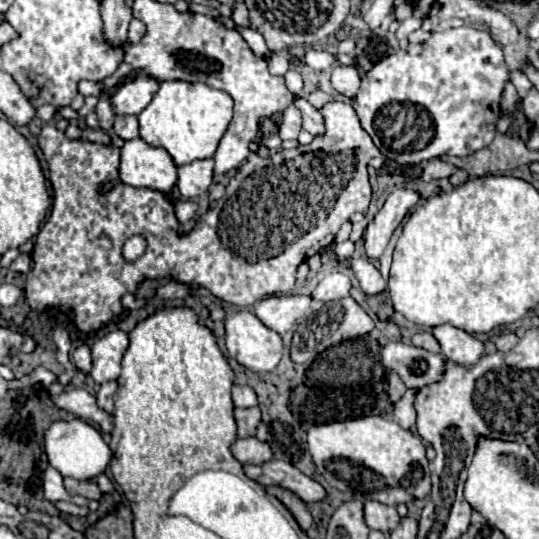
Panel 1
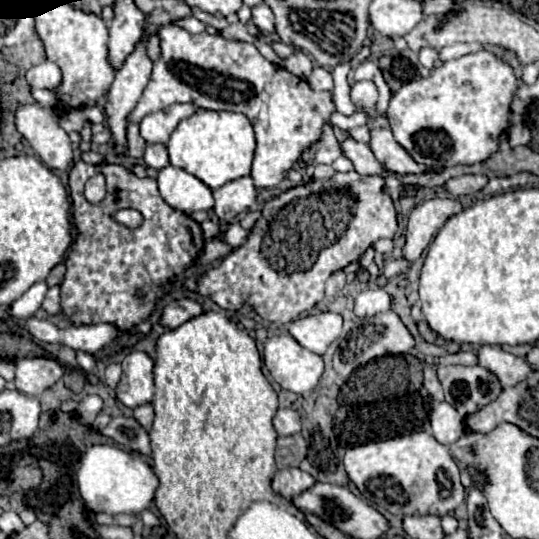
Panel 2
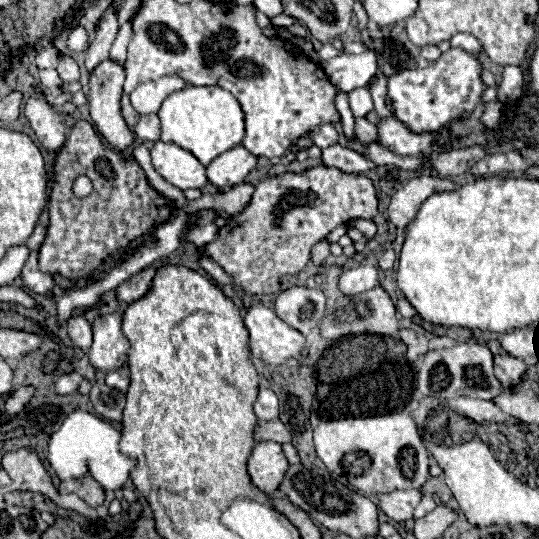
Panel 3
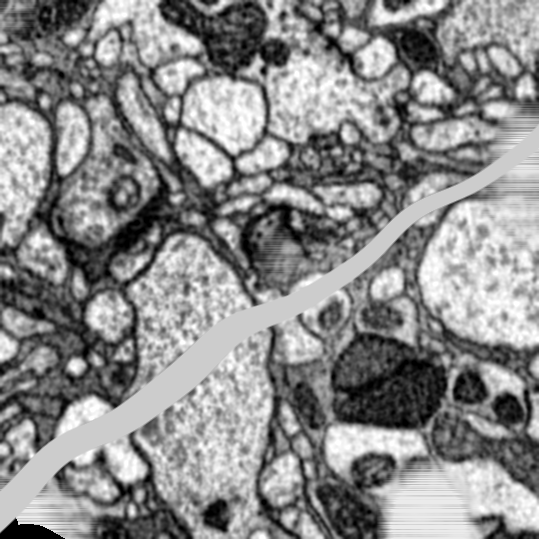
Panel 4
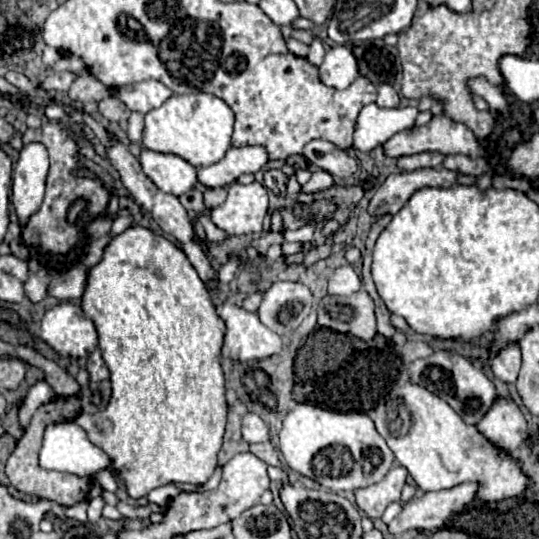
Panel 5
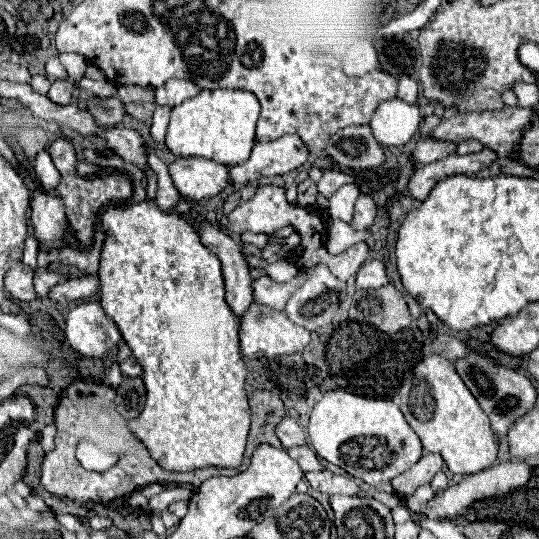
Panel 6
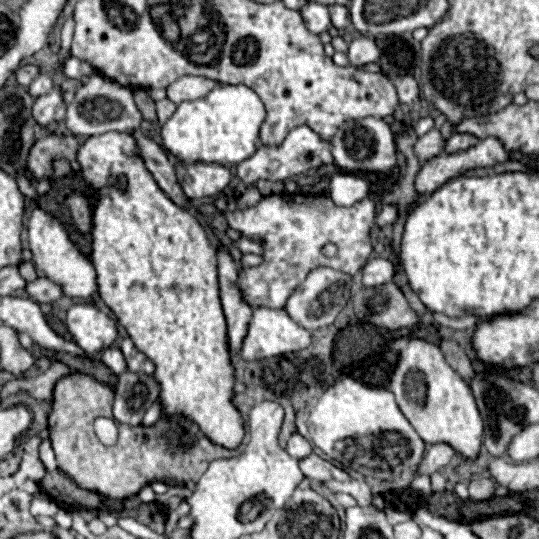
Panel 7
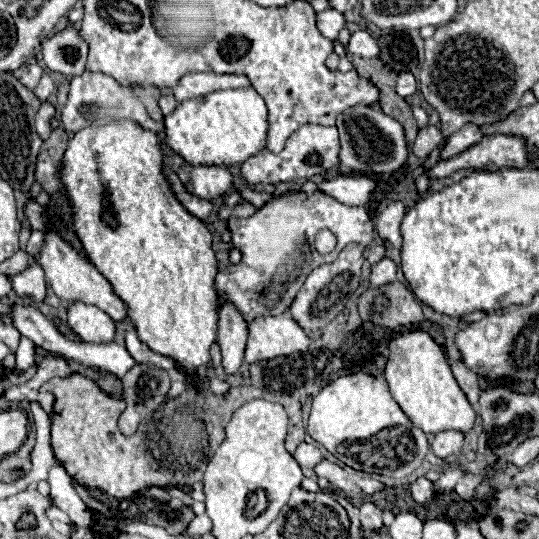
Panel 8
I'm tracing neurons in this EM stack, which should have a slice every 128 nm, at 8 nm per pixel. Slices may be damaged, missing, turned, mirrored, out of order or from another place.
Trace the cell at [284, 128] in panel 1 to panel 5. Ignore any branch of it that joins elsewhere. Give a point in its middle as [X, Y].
[323, 154]

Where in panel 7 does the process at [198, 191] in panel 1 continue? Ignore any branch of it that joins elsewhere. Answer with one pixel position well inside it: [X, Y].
[304, 150]

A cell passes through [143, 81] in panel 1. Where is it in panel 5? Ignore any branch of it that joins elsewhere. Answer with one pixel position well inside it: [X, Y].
[149, 96]

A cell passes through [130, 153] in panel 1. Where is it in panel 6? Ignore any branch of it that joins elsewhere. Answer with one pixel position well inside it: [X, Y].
[196, 178]

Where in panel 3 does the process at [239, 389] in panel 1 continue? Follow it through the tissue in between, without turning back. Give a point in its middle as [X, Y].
[267, 407]

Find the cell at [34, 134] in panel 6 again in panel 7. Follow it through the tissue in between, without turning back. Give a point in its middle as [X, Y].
[40, 162]

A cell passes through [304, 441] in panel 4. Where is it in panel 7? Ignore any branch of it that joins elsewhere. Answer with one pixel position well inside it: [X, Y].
[313, 467]

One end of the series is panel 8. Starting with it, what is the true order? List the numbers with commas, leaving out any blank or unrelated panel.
8, 7, 6, 5, 4, 3, 2, 1

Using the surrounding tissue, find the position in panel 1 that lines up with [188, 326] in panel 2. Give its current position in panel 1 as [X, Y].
[155, 299]

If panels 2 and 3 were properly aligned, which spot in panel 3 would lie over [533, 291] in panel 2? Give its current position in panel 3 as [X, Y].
[514, 279]

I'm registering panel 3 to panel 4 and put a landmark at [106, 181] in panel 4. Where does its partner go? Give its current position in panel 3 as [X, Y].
[91, 202]

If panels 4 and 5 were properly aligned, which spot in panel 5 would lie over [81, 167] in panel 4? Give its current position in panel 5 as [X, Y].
[44, 189]

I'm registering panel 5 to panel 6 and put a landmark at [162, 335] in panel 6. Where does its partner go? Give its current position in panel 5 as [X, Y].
[136, 335]

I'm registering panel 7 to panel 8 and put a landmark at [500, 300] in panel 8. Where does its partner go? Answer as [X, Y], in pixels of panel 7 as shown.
[500, 300]

